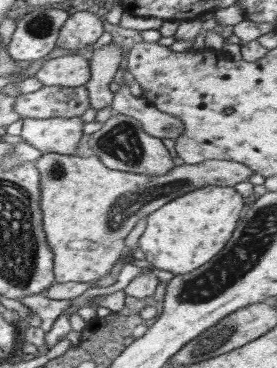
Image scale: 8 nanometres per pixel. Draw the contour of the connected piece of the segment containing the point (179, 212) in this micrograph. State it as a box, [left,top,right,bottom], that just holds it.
[136,186,252,275]

